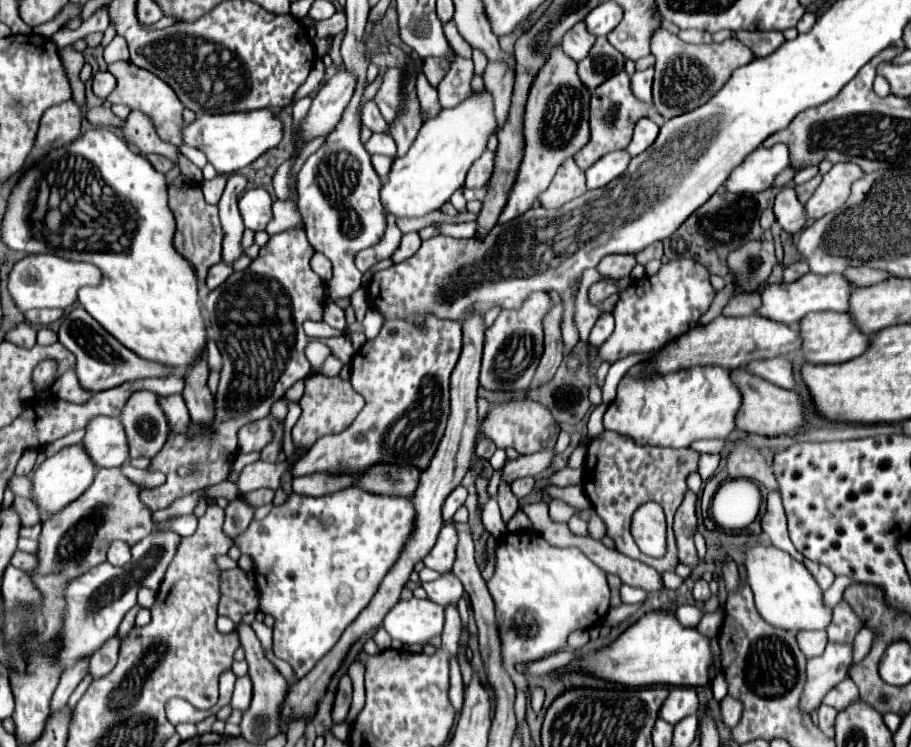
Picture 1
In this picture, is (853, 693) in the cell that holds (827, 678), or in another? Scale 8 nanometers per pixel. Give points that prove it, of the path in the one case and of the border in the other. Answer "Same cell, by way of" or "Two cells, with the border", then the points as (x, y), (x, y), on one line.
Two cells, with the border (822, 705), (825, 694), (828, 694), (829, 690), (837, 687), (839, 682), (848, 677)

